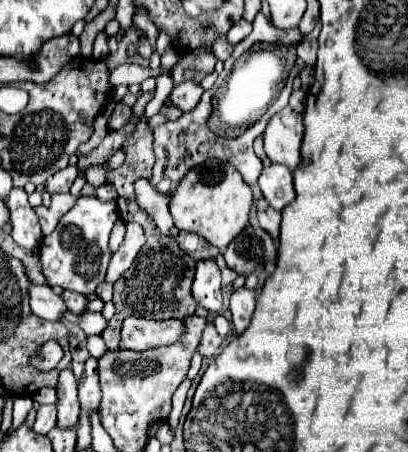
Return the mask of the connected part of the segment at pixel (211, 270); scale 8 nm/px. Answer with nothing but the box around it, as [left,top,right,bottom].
[192,261,222,313]

